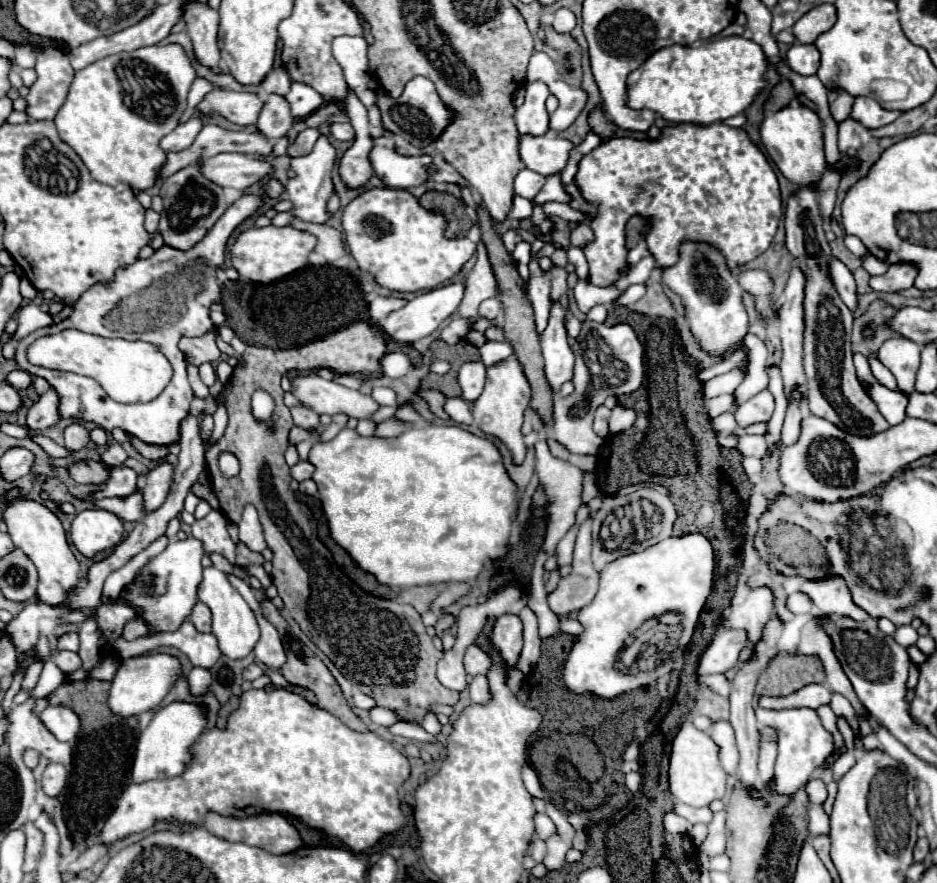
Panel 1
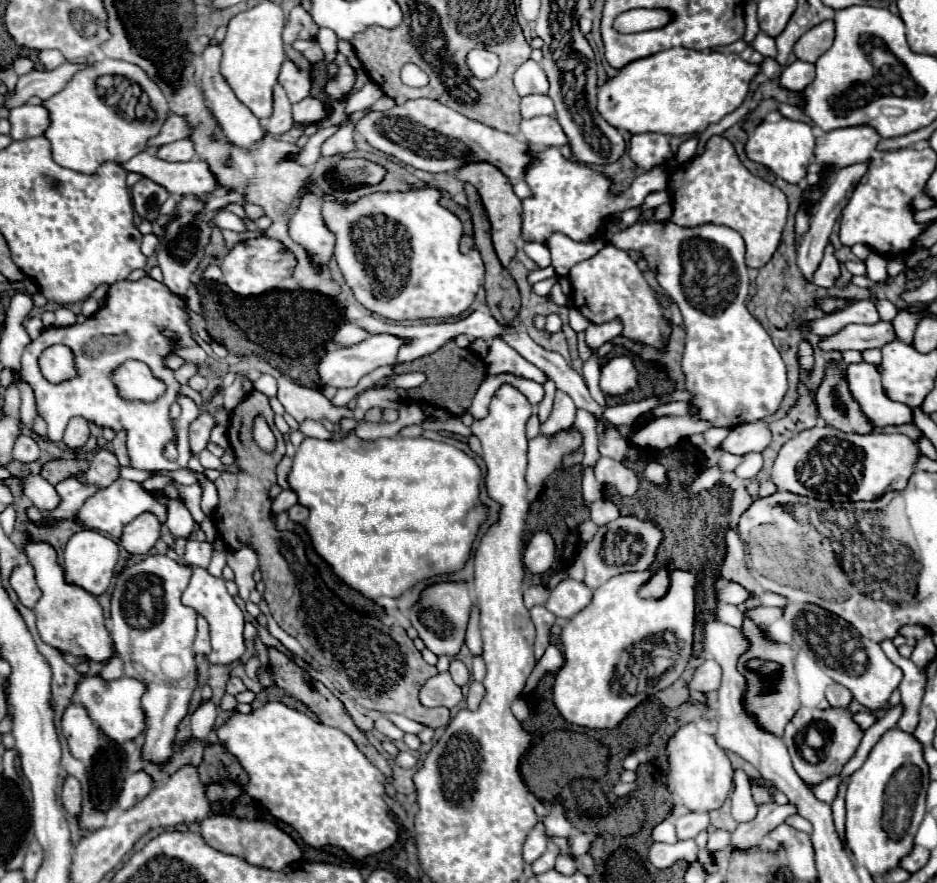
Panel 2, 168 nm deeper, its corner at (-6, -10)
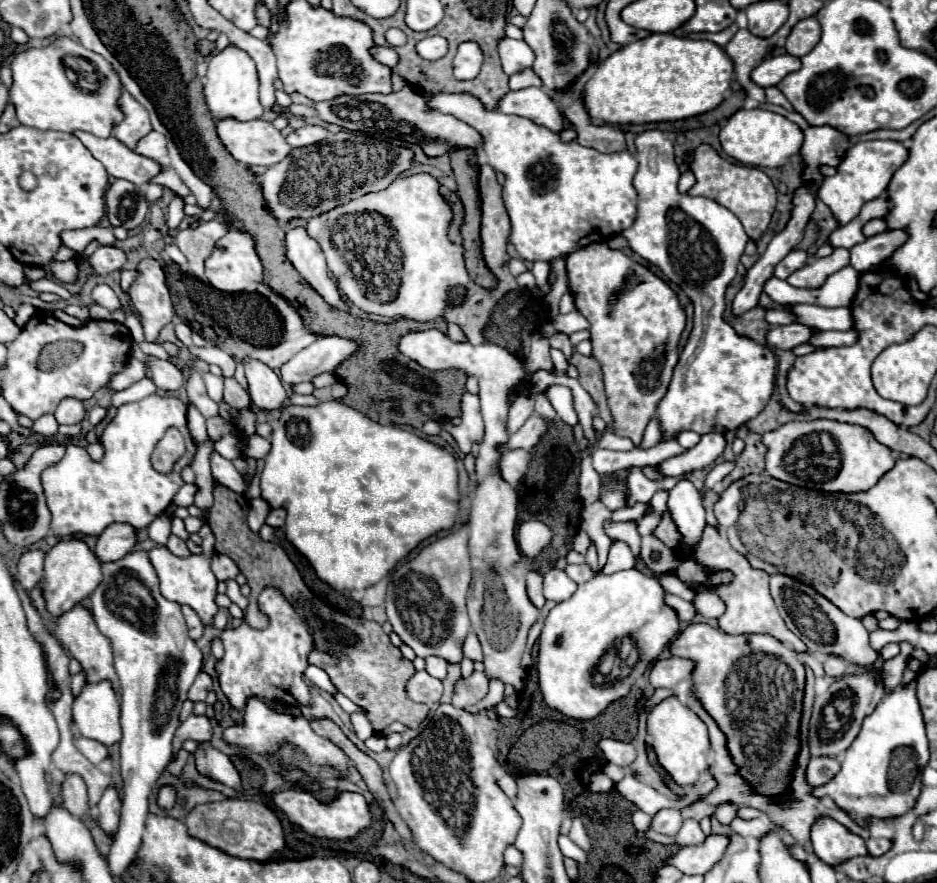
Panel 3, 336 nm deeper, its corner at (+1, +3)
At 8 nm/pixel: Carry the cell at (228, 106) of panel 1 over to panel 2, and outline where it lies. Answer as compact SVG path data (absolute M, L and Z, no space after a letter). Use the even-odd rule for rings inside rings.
M171 115L171 117L165 121L161 133L159 133L155 139L151 139L149 145L151 145L151 147L157 147L157 145L165 145L165 143L171 143L171 141L177 141L177 139L185 139L185 137L191 137L193 131L195 131L195 129L187 123L185 117L181 117L181 115L179 115L179 117L177 117L177 115Z

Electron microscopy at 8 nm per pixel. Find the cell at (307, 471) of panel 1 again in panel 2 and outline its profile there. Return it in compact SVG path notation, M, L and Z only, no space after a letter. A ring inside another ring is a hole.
M287 487L287 489L283 489L283 491L277 495L277 499L273 501L273 511L275 511L275 513L281 513L281 511L293 507L295 503L297 503L297 495L295 495L295 491L291 491L291 489Z

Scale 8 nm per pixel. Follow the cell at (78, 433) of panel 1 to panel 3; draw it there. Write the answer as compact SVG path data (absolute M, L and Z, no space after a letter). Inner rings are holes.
M64 398L56 412L54 412L58 424L78 424L84 418L84 406L78 398Z

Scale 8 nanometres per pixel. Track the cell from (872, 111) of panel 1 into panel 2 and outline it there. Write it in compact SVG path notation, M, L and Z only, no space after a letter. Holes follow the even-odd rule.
M841 127L841 129L835 129L835 131L829 131L821 137L817 137L817 147L815 147L815 157L807 169L807 177L805 177L805 189L803 189L803 197L801 197L801 207L799 207L799 213L797 213L797 221L795 221L795 231L797 235L807 231L809 229L809 221L811 221L811 215L805 211L805 201L811 199L811 201L819 201L819 197L825 193L827 185L829 185L829 171L839 171L841 167L845 165L853 165L853 163L859 163L859 161L867 161L871 159L871 153L875 151L877 143L879 143L879 135L875 135L875 131L871 131L871 127ZM827 171L827 179L823 179L823 173Z

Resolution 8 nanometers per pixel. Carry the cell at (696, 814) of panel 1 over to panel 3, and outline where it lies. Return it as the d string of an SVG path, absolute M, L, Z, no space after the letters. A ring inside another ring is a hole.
M660 810L658 814L654 814L652 818L652 824L650 824L650 830L654 832L660 832L660 834L668 834L668 836L674 836L682 826L682 816L678 810Z

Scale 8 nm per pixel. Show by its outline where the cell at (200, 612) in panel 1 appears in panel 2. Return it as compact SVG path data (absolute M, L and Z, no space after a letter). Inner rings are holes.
M199 615L197 617L197 637L193 645L195 653L199 655L209 655L211 653L211 641L209 641L209 623Z

